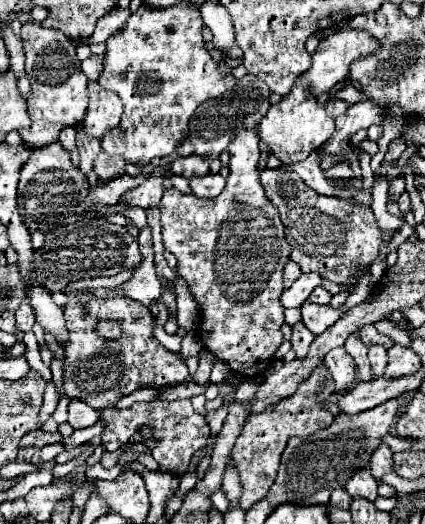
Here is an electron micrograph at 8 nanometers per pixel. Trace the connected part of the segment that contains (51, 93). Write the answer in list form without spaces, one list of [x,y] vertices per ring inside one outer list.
[[[38,22],[22,24],[22,40],[26,52],[26,74],[30,78],[28,94],[28,114],[32,126],[20,130],[20,138],[28,148],[48,146],[58,140],[58,134],[66,126],[74,126],[84,118],[88,106],[86,74],[80,70],[80,60],[76,58],[76,48],[72,42],[60,34],[60,30],[44,28]]]

